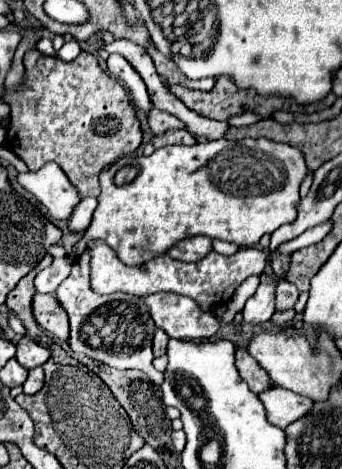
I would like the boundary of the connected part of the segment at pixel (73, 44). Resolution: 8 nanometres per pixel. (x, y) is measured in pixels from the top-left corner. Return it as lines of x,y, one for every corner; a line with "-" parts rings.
67,40
67,42
65,42
65,46
57,52
57,56
59,56
61,60
65,60
65,62
71,62
73,58
77,58
77,56
79,56
79,52
81,52
79,42
77,42
77,40

